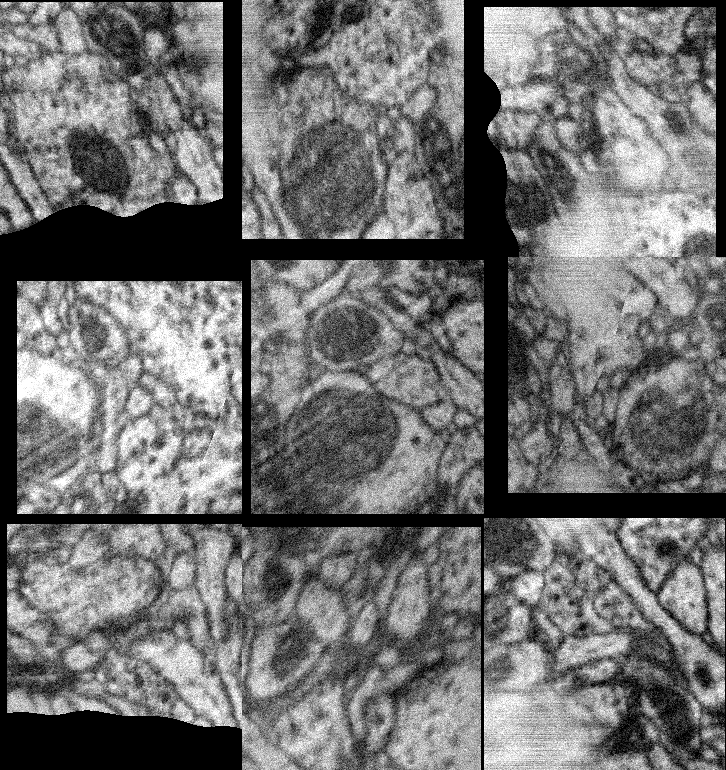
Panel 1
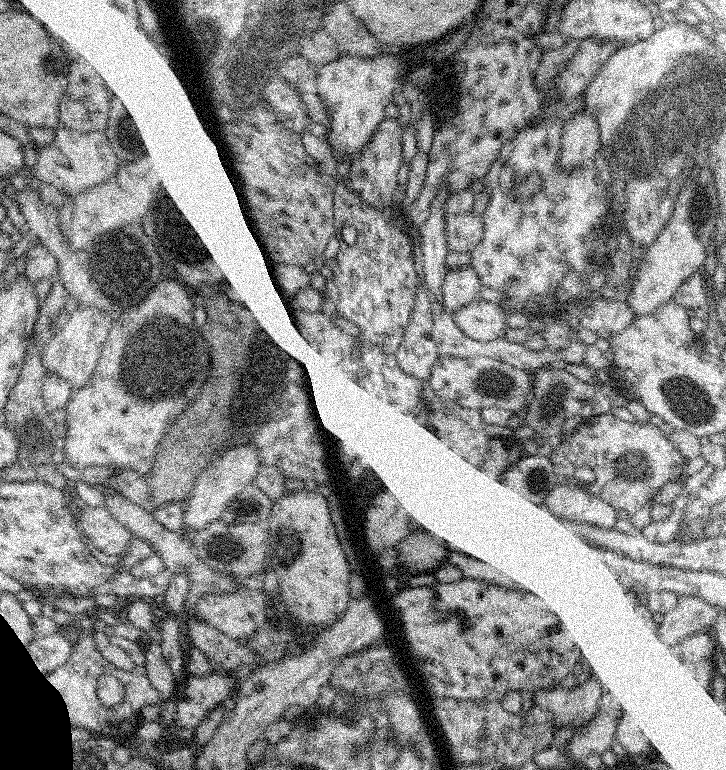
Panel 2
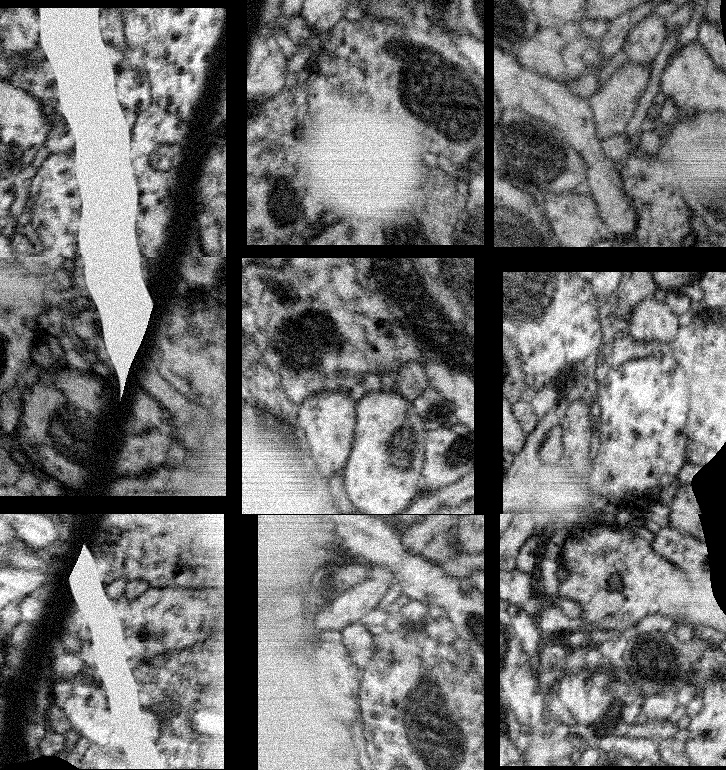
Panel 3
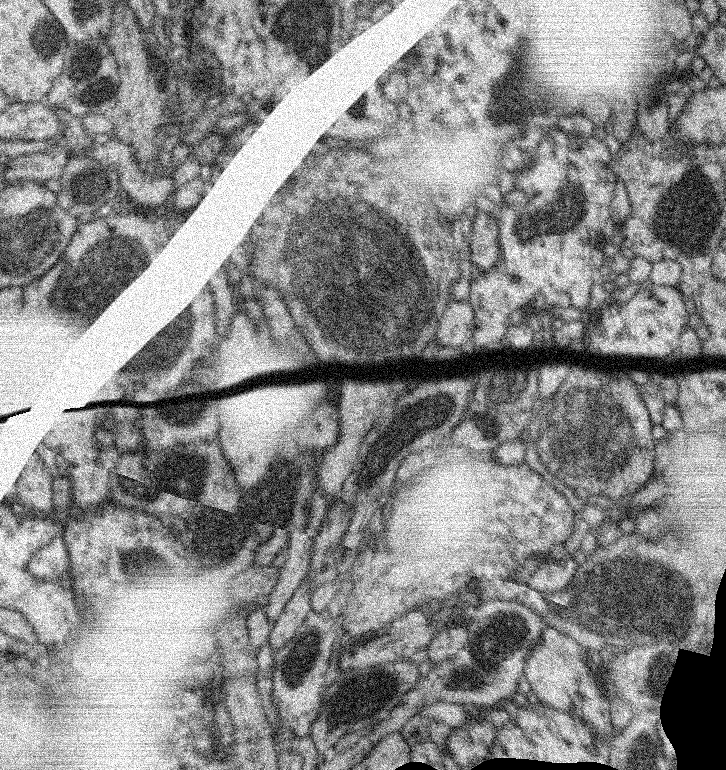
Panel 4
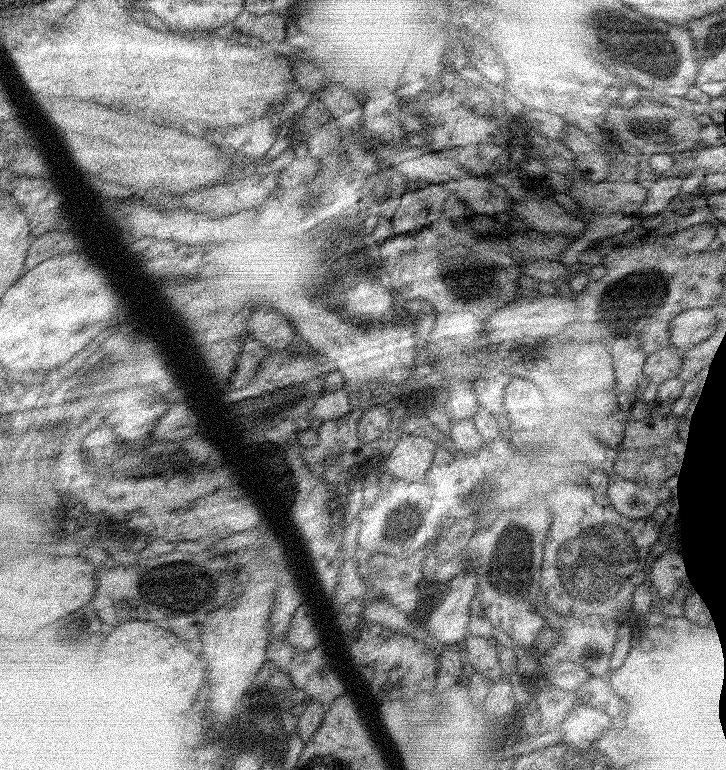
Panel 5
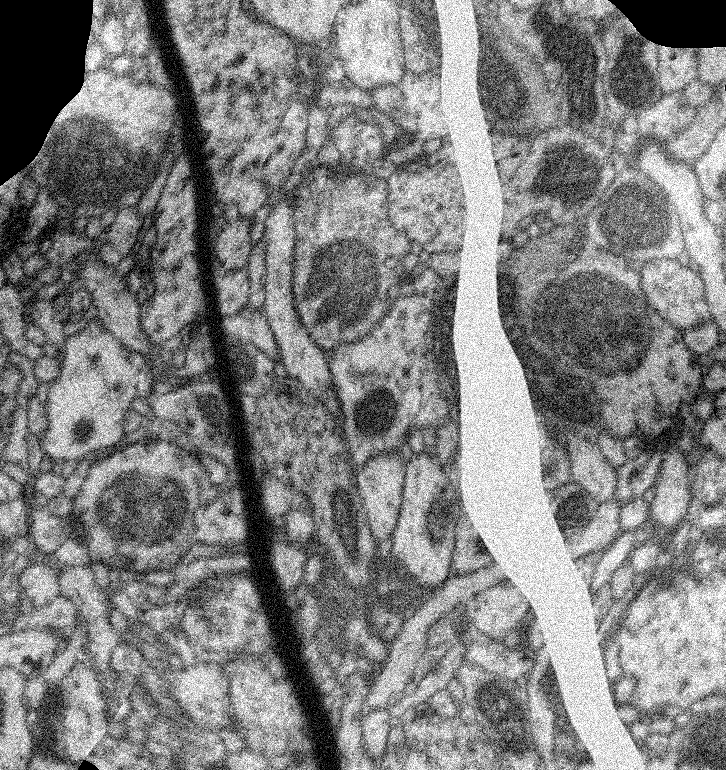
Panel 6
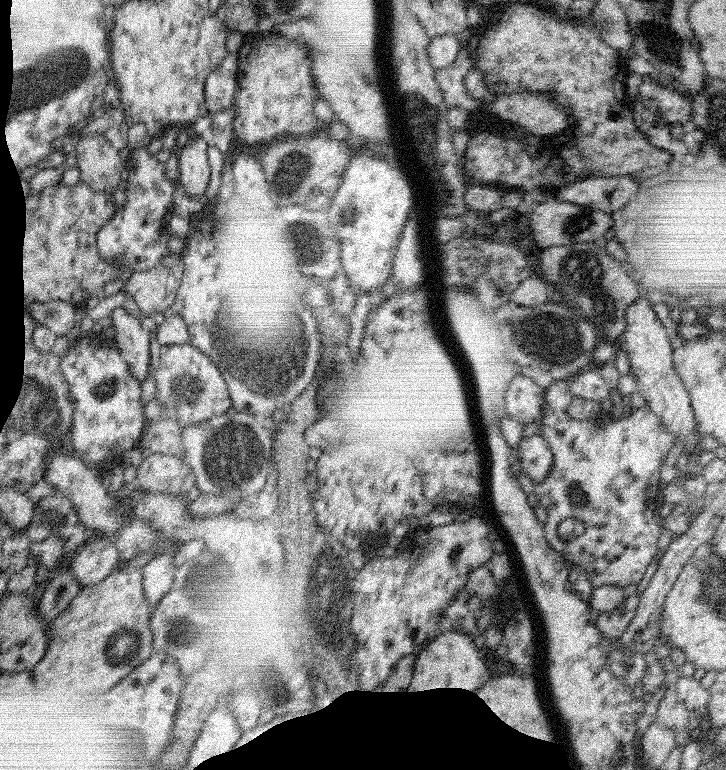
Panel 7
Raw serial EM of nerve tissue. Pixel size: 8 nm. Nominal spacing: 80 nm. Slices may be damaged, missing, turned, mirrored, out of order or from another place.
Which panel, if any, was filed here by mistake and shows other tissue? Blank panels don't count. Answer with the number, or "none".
5

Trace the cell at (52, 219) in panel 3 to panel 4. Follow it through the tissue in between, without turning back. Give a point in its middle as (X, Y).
(545, 256)

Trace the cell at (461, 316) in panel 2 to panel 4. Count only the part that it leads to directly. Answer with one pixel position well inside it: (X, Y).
(456, 327)

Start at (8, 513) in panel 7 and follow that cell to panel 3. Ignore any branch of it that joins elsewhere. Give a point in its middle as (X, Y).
(712, 39)

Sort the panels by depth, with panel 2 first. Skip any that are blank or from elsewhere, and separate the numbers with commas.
2, 3, 6, 1, 7, 4

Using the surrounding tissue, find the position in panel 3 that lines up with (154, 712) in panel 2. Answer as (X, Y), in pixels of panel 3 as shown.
(572, 607)

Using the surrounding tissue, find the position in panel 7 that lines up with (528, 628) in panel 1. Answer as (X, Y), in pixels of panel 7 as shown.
(540, 253)

